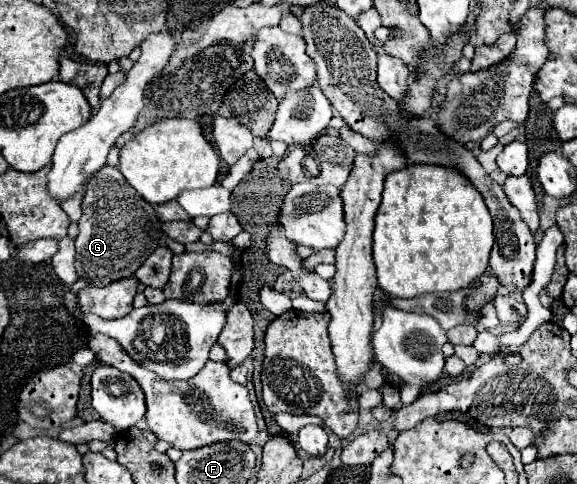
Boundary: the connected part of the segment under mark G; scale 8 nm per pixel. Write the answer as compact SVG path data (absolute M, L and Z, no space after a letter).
M103 166L91 176L85 198L81 204L83 216L79 220L79 236L75 238L75 268L77 282L71 286L79 292L85 286L107 286L125 276L133 276L135 270L161 246L163 230L153 208L129 188L121 172L111 166Z

